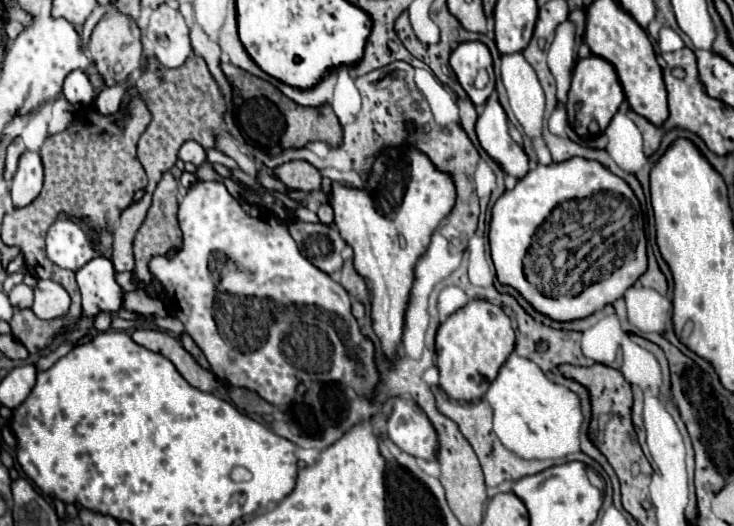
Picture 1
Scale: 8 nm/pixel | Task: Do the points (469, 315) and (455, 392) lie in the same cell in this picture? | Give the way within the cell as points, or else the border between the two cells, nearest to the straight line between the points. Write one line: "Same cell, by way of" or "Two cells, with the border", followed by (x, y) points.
Same cell, by way of (467, 369), (461, 376)

